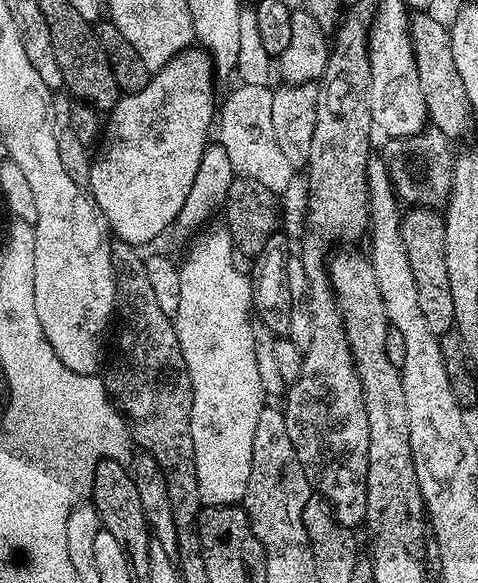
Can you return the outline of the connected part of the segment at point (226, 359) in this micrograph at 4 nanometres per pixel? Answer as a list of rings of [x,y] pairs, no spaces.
[[[207,229],[188,250],[186,260],[179,265],[181,300],[173,316],[179,348],[186,362],[192,386],[190,434],[194,438],[194,462],[198,470],[198,494],[204,506],[239,505],[250,482],[250,466],[254,450],[254,426],[258,414],[266,406],[262,381],[258,378],[258,362],[254,354],[253,321],[248,320],[253,311],[253,285],[232,265],[234,249],[225,229]]]

